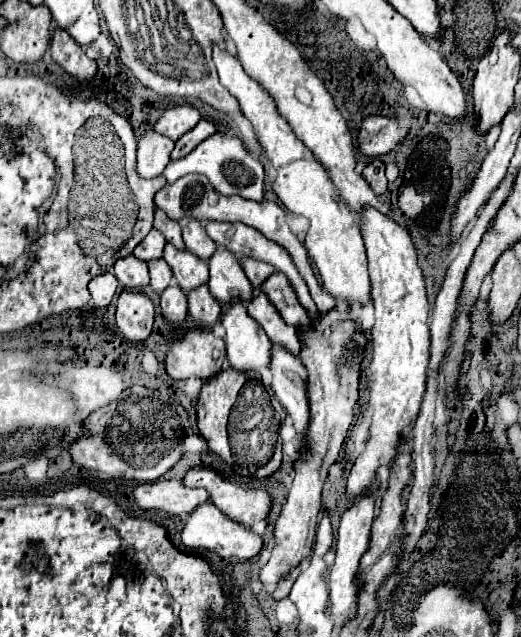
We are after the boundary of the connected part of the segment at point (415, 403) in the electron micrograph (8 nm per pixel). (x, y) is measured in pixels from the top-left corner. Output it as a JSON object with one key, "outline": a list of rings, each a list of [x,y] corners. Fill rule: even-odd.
{"outline":[[[367,208],[359,220],[367,248],[371,294],[377,316],[371,330],[373,360],[369,366],[369,404],[375,406],[375,414],[367,448],[361,456],[357,456],[347,478],[347,494],[351,498],[371,488],[377,470],[381,468],[381,458],[385,464],[395,458],[401,432],[411,428],[419,414],[427,380],[425,370],[429,364],[429,302],[411,238],[405,228],[373,208]]]}

